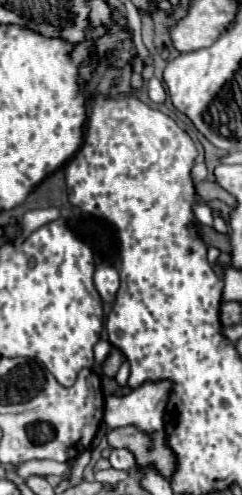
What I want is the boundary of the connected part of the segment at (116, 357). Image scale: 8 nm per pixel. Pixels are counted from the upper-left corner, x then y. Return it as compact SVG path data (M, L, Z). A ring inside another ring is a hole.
M113 348L113 352L111 352L111 356L107 358L107 362L105 362L105 366L103 366L103 374L105 376L109 376L109 378L113 378L117 371L119 370L119 366L121 366L121 362L125 360L125 356L117 350L117 348Z

